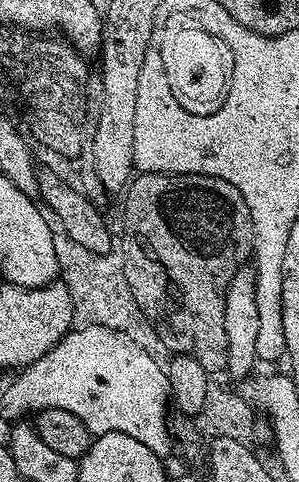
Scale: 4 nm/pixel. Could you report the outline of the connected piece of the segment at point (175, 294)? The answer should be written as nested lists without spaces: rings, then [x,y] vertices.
[[[138,173],[130,181],[124,191],[125,198],[125,227],[119,230],[119,255],[123,258],[123,271],[131,286],[132,295],[135,296],[139,308],[146,314],[147,320],[159,334],[159,339],[167,344],[174,355],[182,354],[197,360],[207,374],[219,372],[229,365],[227,356],[227,328],[225,327],[225,289],[231,284],[235,272],[250,261],[253,252],[253,225],[247,204],[243,196],[239,196],[239,188],[235,184],[227,184],[227,180],[207,176],[206,174],[143,174]]]

